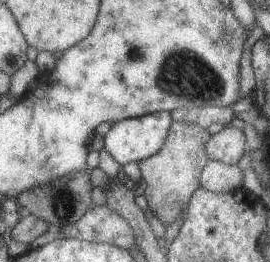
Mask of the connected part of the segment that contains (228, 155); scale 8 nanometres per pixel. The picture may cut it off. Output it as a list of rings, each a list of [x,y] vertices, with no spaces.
[[[226,126],[213,135],[206,145],[209,160],[237,165],[247,149],[246,137],[241,129]]]

